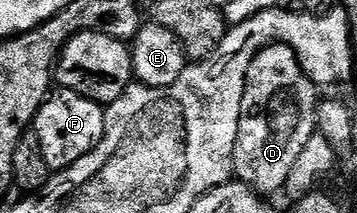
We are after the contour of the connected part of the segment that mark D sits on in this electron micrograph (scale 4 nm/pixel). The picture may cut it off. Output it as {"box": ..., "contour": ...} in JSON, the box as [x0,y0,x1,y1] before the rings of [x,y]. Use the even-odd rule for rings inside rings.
{"box":[233,44,318,194],"contour":[[[270,44],[262,52],[255,54],[251,66],[247,66],[239,134],[235,138],[233,151],[233,176],[240,183],[246,184],[258,194],[280,193],[284,189],[299,154],[303,154],[303,146],[307,146],[307,142],[311,142],[317,132],[317,92],[318,85],[301,69],[298,49],[288,48],[285,44]]]}

